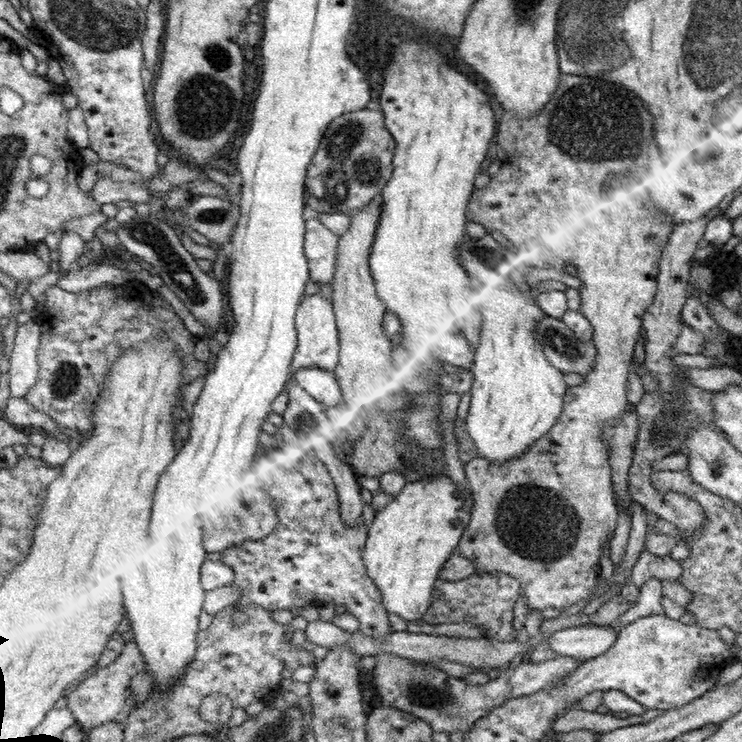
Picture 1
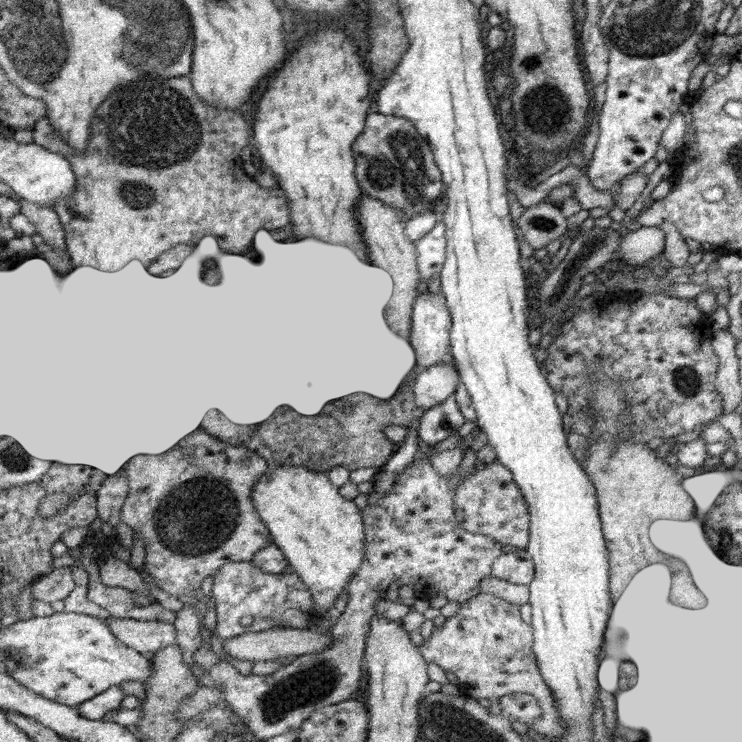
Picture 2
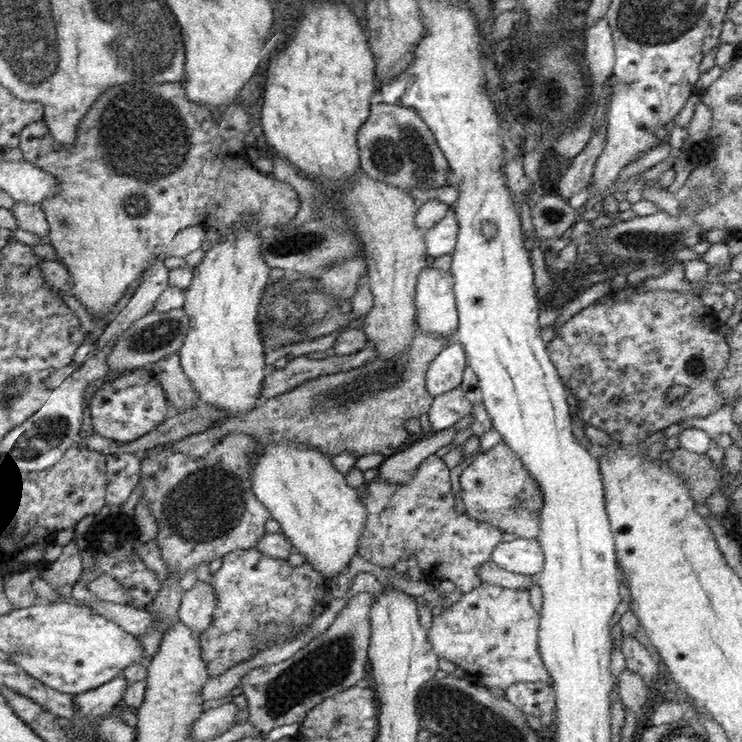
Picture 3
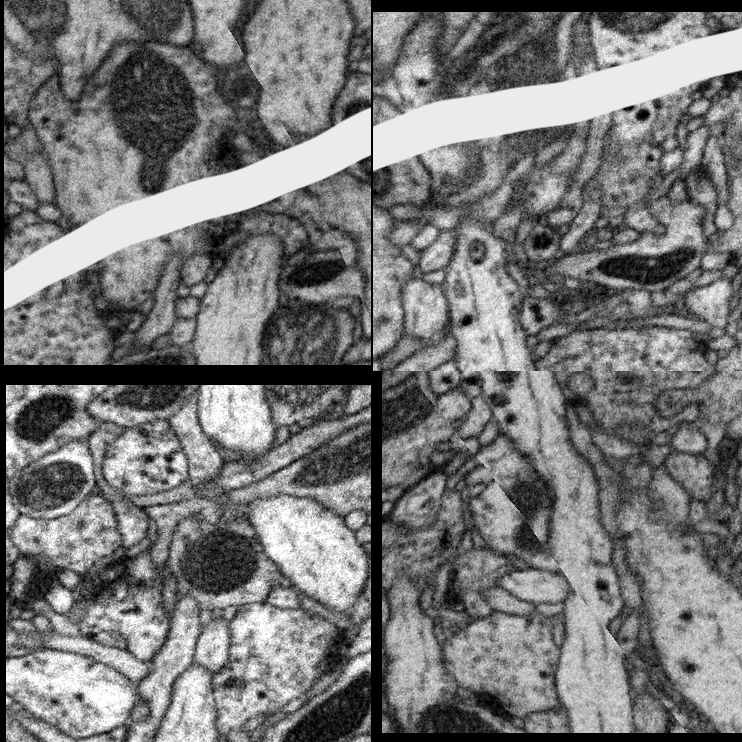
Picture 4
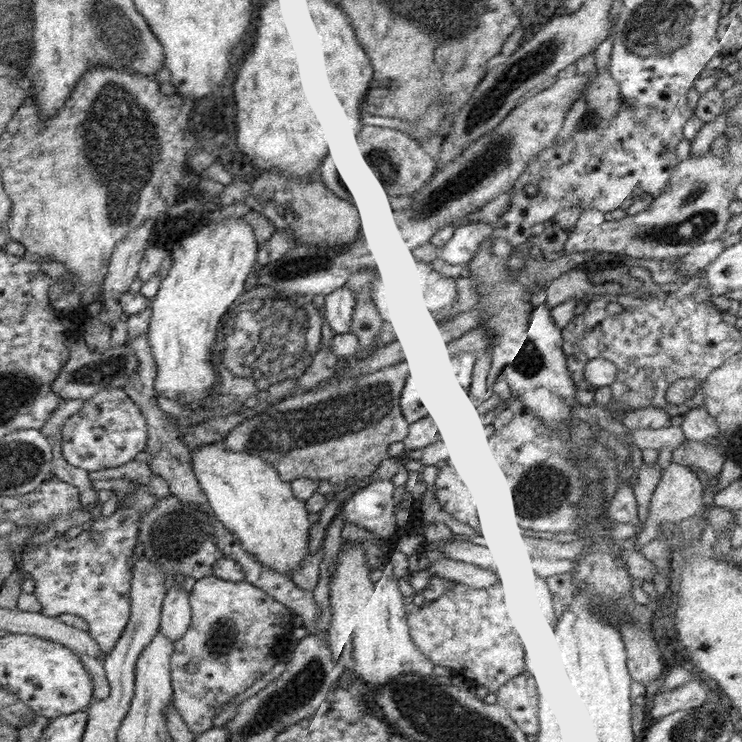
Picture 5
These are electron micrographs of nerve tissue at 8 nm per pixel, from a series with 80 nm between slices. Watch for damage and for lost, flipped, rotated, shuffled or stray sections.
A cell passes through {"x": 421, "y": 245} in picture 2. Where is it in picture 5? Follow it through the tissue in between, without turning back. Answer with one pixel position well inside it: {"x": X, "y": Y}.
{"x": 464, "y": 246}

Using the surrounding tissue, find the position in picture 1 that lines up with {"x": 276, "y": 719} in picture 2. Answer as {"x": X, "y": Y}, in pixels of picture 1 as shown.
{"x": 457, "y": 725}

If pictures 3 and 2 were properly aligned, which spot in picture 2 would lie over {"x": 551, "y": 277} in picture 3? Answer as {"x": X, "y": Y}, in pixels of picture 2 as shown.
{"x": 544, "y": 288}

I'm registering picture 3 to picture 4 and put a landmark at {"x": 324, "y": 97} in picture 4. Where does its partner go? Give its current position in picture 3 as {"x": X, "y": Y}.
{"x": 344, "y": 129}

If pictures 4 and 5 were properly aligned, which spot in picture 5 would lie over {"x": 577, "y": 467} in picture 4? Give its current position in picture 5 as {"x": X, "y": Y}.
{"x": 593, "y": 456}

